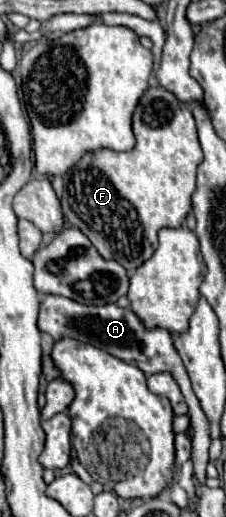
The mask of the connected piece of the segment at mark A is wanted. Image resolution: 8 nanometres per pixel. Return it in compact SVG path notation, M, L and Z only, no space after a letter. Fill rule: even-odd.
M44 295L40 303L40 315L38 315L38 329L42 333L52 335L54 341L70 337L80 343L98 347L110 355L114 355L120 361L126 361L130 365L136 365L144 375L154 375L154 373L170 373L174 381L180 385L182 395L186 397L186 403L190 407L190 427L194 431L192 437L192 463L194 463L194 477L198 479L200 485L206 483L206 465L208 465L208 447L210 447L210 421L206 419L206 413L202 411L198 397L192 391L190 377L186 373L186 367L176 353L172 345L170 331L162 327L152 327L148 329L138 315L134 315L132 309L122 309L116 303L108 303L102 307L96 305L82 305L72 299L66 299L62 295Z

